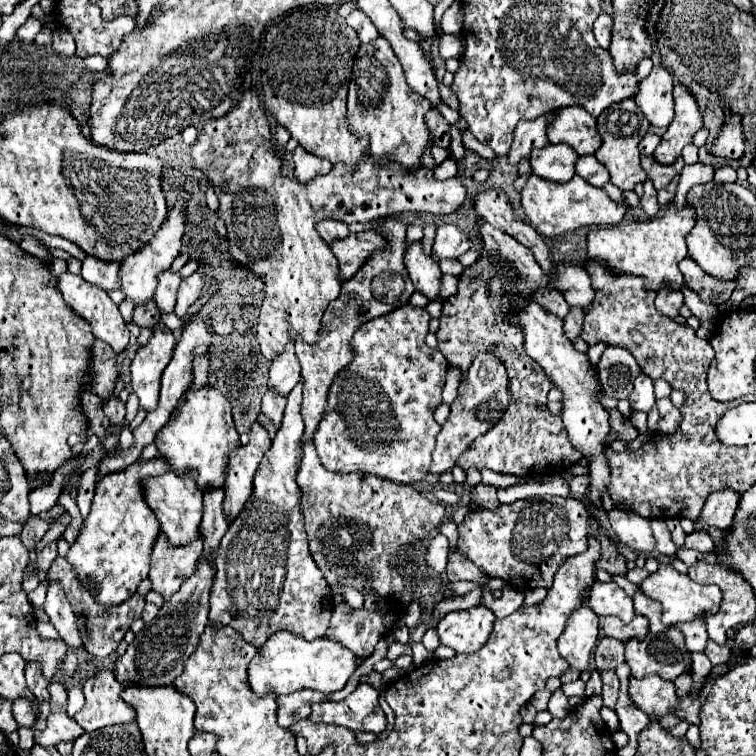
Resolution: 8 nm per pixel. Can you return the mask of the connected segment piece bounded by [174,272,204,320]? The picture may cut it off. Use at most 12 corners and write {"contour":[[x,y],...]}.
{"contour":[[198,272],[184,278],[178,288],[176,316],[202,296],[204,280]]}

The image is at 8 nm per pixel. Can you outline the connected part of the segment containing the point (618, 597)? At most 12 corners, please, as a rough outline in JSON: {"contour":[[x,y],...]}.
{"contour":[[594,582],[588,606],[598,616],[634,618],[632,598],[616,582]]}

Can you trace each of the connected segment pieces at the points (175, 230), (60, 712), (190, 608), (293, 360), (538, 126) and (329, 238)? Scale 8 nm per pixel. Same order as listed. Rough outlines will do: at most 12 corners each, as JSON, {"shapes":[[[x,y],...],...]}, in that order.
{"shapes":[[[176,202],[162,228],[120,264],[120,290],[148,302],[158,272],[170,268],[184,236],[186,204]],[[50,682],[46,730],[36,744],[56,746],[76,740],[82,728],[66,714],[66,686]],[[196,572],[116,660],[124,686],[170,686],[208,622]],[[294,342],[270,366],[268,390],[286,398],[300,380]],[[548,114],[518,122],[508,162],[516,166],[534,148],[548,146]],[[324,220],[318,232],[326,244],[346,238],[348,226],[338,220]]]}

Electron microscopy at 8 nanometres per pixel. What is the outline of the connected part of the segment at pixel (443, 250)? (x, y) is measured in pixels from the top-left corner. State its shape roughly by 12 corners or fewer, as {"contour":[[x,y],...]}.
{"contour":[[452,224],[436,228],[432,252],[458,258],[470,250],[470,240]]}

